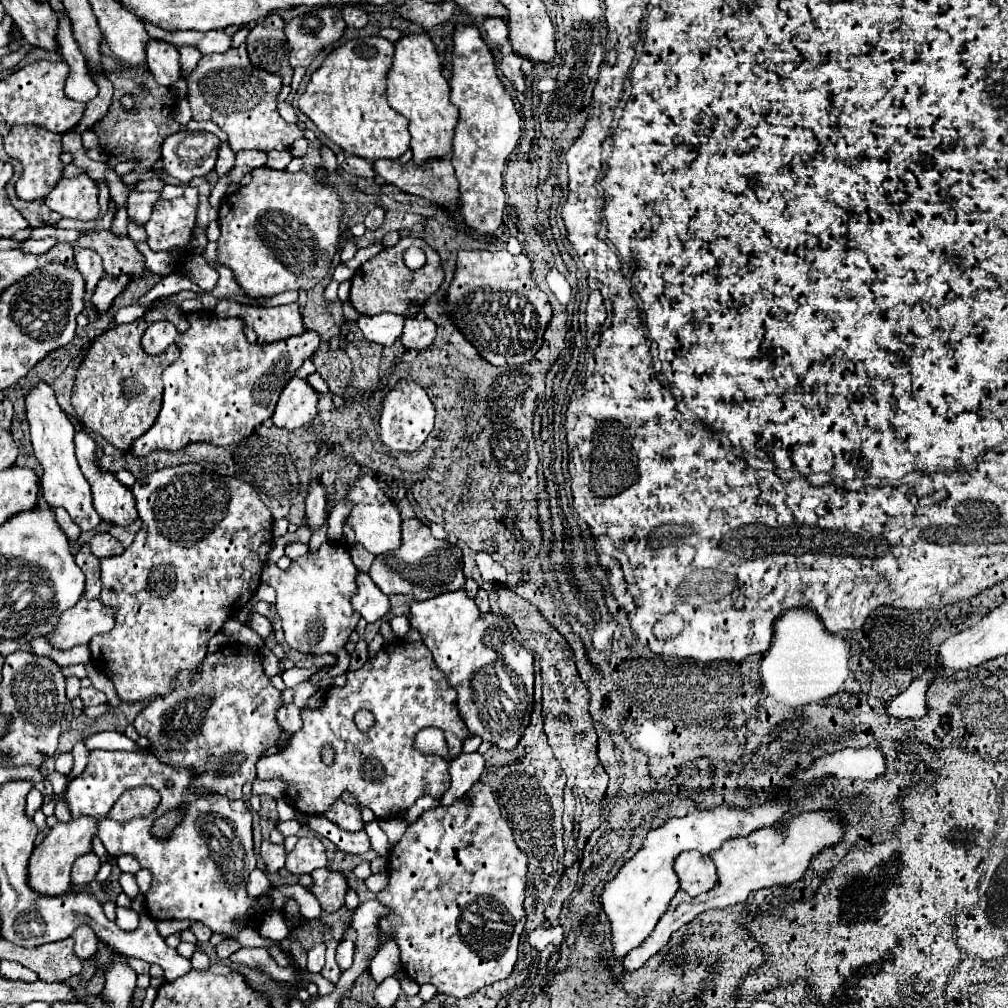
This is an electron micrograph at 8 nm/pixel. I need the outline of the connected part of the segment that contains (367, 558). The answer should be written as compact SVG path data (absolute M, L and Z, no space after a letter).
M356 543L352 549L350 549L350 555L352 555L352 561L356 565L358 571L368 571L372 561L374 561L374 555L368 553L360 543Z

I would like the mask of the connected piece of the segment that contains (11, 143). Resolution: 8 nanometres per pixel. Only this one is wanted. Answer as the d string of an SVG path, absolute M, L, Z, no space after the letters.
M12 127L8 137L4 139L4 149L10 157L18 159L24 165L24 173L16 183L16 195L24 201L36 201L36 199L44 199L52 187L56 187L56 183L62 179L62 171L64 171L64 163L60 161L60 153L62 153L62 141L58 133L50 133L44 131L42 127Z

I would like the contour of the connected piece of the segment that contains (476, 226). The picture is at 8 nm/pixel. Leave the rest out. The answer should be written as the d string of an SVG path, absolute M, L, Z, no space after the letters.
M474 25L458 27L452 35L452 43L452 75L448 79L452 91L450 101L460 109L452 151L452 165L456 169L462 197L458 215L462 215L466 225L474 231L494 233L502 223L502 213L506 207L502 173L506 159L522 135L522 121L512 97L498 79L492 49L480 37L480 31Z

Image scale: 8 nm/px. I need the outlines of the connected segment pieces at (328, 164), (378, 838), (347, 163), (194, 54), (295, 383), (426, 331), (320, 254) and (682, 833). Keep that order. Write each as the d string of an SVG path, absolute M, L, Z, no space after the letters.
M326 146L321 147L322 166L329 172L336 171L338 168L336 155Z
M376 821L368 823L368 825L364 827L364 831L368 833L368 839L370 839L370 847L372 847L372 851L376 851L378 855L386 855L388 849L390 849L390 845L388 845L388 837L386 837L386 833L378 827L378 823L376 823Z
M346 157L340 167L346 173L356 175L356 177L376 177L372 161L366 161L366 159L360 159L360 157Z
M178 47L180 51L180 63L182 63L182 69L186 71L186 75L192 73L192 69L196 67L196 63L200 61L200 51L196 51L194 47Z
M292 377L288 385L282 389L272 421L276 427L298 429L314 421L318 413L316 405L318 405L318 393L304 379Z
M416 317L416 319L406 319L400 341L406 349L422 351L432 345L434 337L436 337L436 325L430 319Z
M260 167L252 173L252 181L240 187L236 193L228 195L220 203L218 223L220 239L216 241L218 261L234 273L236 283L244 289L248 297L274 297L292 289L312 289L330 271L332 257L338 251L342 233L340 217L344 213L344 201L340 195L322 179L308 173L288 173L268 167Z
M784 783L772 785L772 799L766 801L764 805L760 805L760 807L752 807L752 811L746 811L746 809L740 809L740 807L730 807L730 805L722 803L722 805L718 805L714 809L694 809L692 813L688 813L682 819L668 819L662 827L648 831L648 835L644 839L644 847L636 853L636 857L632 861L622 865L618 875L610 883L606 883L604 893L602 893L602 907L604 907L604 911L606 911L606 915L608 915L610 923L612 923L612 943L614 943L616 957L620 959L620 957L628 955L632 949L636 949L652 933L652 929L656 927L658 919L666 913L670 899L678 891L676 889L676 873L674 873L674 859L676 859L676 855L680 855L682 851L687 851L690 847L691 850L698 850L702 855L710 855L716 849L720 849L726 839L746 837L746 835L750 835L756 829L772 827L774 823L782 821L786 811L790 809L790 801L778 799L778 795L782 795L786 789L788 789L788 785L784 785Z

